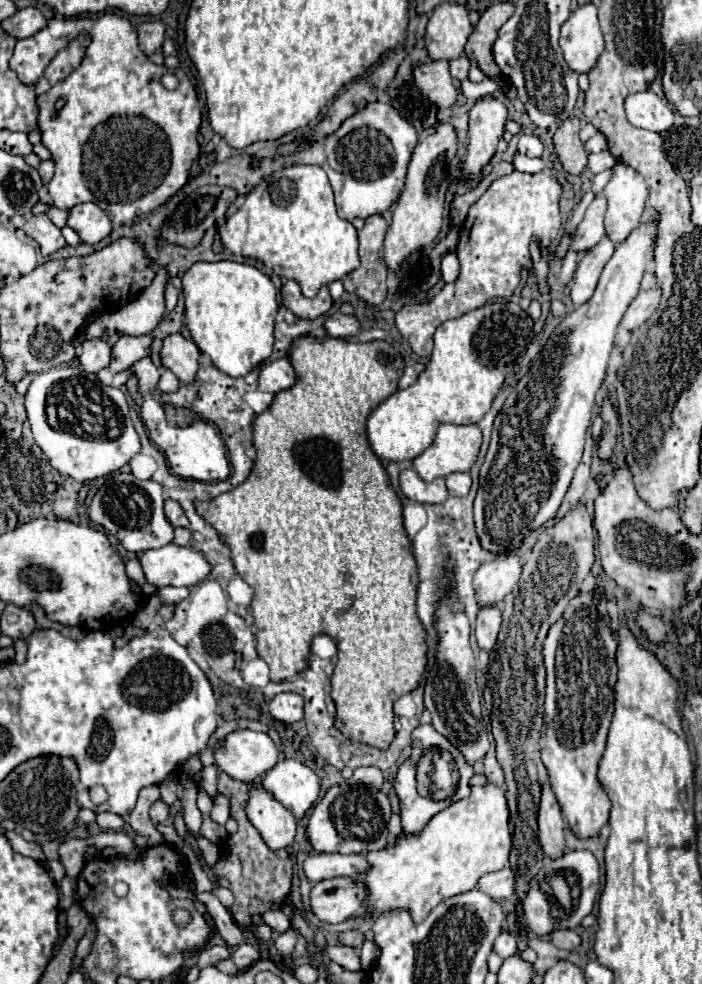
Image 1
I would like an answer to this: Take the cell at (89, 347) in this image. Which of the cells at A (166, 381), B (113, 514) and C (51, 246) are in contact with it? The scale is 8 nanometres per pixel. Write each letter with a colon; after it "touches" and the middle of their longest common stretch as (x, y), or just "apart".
A: apart
B: apart
C: apart

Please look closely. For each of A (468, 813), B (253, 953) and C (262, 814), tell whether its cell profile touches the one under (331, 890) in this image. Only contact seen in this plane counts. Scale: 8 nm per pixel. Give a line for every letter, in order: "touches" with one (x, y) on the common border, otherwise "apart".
A: touches (365, 893)
B: apart
C: apart

